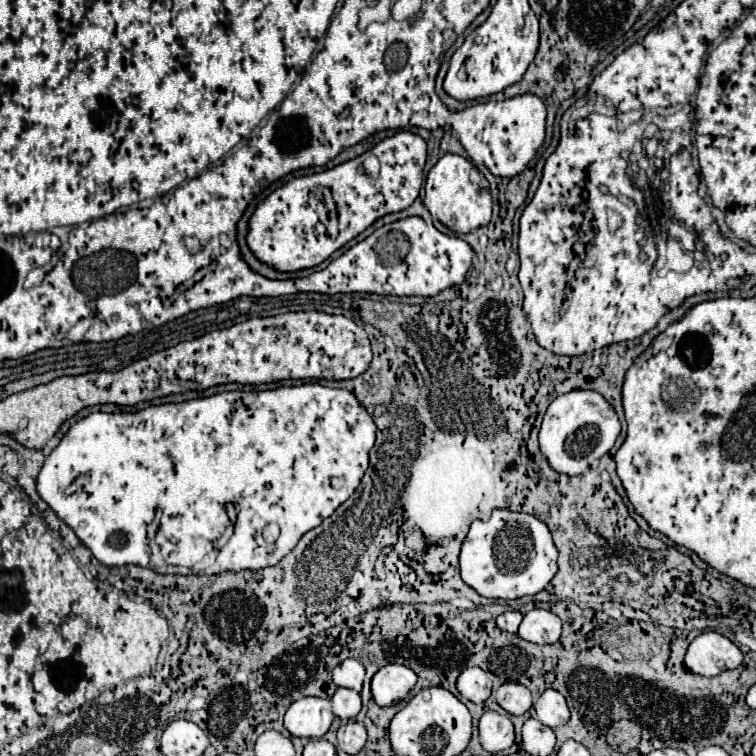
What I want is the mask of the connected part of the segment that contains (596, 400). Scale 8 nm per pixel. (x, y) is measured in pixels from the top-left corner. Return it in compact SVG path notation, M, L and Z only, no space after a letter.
M572 390L550 402L540 432L540 452L546 456L548 464L566 476L582 474L592 466L594 460L602 458L616 442L620 434L620 422L612 406L594 390Z

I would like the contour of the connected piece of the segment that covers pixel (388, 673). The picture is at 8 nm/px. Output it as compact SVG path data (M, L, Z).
M386 664L372 676L372 698L378 706L402 702L416 684L416 674L402 664Z

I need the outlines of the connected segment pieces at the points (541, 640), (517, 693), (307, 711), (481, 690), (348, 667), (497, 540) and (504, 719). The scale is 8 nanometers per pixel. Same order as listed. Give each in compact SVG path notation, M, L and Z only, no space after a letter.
M530 610L524 614L524 620L518 628L518 636L534 644L554 644L560 638L560 632L562 622L550 610Z
M506 682L496 690L496 702L514 716L520 716L530 710L532 696L530 690L518 682Z
M300 698L284 714L284 728L290 736L322 738L334 720L332 704L326 698Z
M464 668L458 676L456 688L466 700L474 704L482 704L490 696L492 680L480 668Z
M344 660L332 670L332 680L336 686L360 692L364 680L364 666L360 660Z
M494 510L490 520L474 520L460 552L462 580L480 596L514 600L538 594L558 572L558 552L544 522L532 514Z
M492 710L482 714L478 722L478 732L480 732L480 742L488 752L508 750L514 742L514 726L510 718Z

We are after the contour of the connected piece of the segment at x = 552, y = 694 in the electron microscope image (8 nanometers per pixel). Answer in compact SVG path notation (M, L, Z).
M544 690L540 698L534 702L534 710L536 718L548 728L558 728L566 724L570 718L566 698L556 690Z

